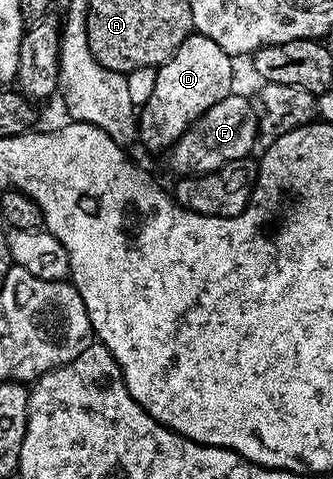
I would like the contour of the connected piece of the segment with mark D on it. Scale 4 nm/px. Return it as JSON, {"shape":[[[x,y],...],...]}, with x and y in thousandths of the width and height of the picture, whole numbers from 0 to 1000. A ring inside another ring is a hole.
{"shape":[[[580,65],[495,136],[471,144],[465,190],[453,207],[417,228],[417,294],[447,311],[508,315],[634,223],[664,209],[652,205],[652,102],[658,90]]]}

